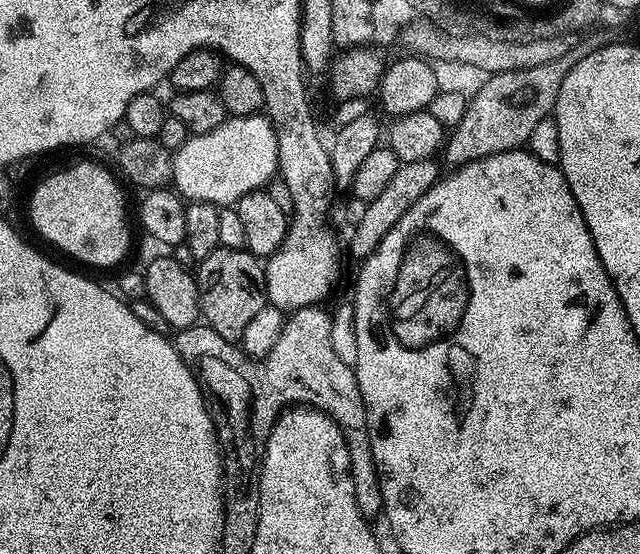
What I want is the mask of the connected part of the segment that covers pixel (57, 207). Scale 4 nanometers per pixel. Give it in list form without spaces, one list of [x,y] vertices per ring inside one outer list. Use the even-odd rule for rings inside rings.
[[[73,164],[70,168],[61,168],[58,172],[51,173],[46,180],[39,181],[37,189],[33,192],[33,197],[29,200],[29,220],[33,223],[34,230],[47,243],[54,244],[59,251],[66,252],[67,255],[74,256],[75,259],[82,260],[85,264],[94,264],[97,268],[109,268],[112,264],[119,263],[129,252],[129,212],[125,209],[125,192],[121,189],[122,181],[116,175],[114,176],[101,164]]]

